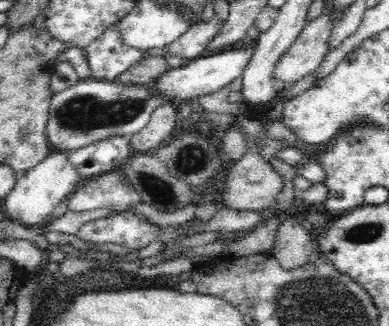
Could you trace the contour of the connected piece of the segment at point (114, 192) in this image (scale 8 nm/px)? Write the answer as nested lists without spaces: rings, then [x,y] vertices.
[[[109,172],[94,181],[84,180],[68,198],[68,209],[73,211],[89,211],[89,209],[99,209],[99,207],[114,207],[122,211],[120,213],[128,212],[123,209],[127,209],[130,205],[133,205],[133,203],[140,201],[140,199],[135,191],[133,191],[133,188],[129,187],[128,184],[118,176],[117,173]]]

